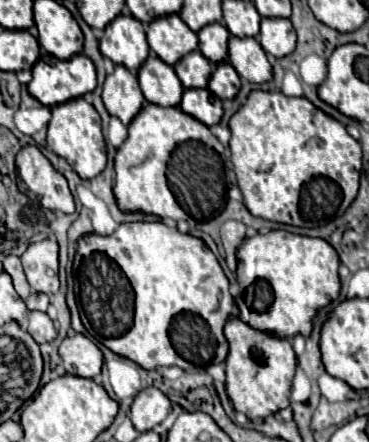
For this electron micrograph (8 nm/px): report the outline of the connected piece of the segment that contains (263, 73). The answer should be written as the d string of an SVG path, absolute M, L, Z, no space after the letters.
M231 36L229 62L237 70L237 74L247 82L263 84L273 78L273 70L267 60L267 54L257 40L237 40L235 36Z

